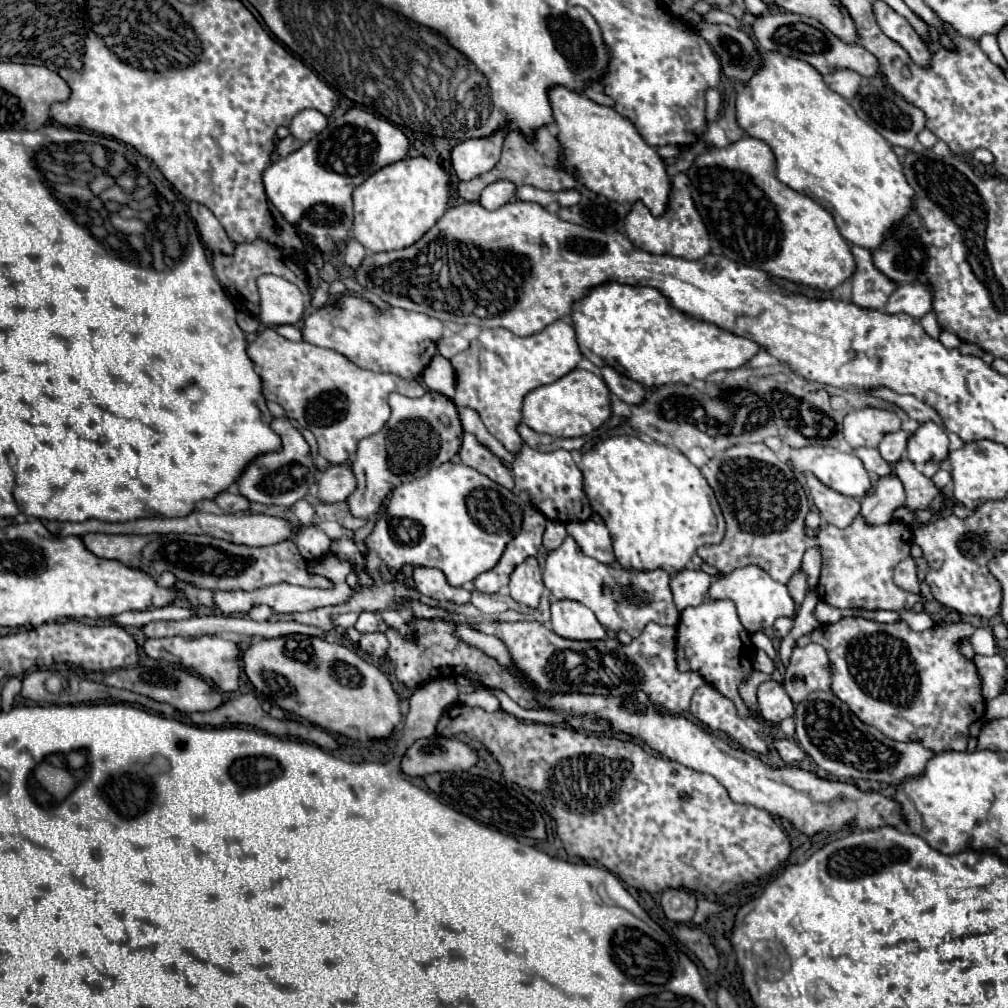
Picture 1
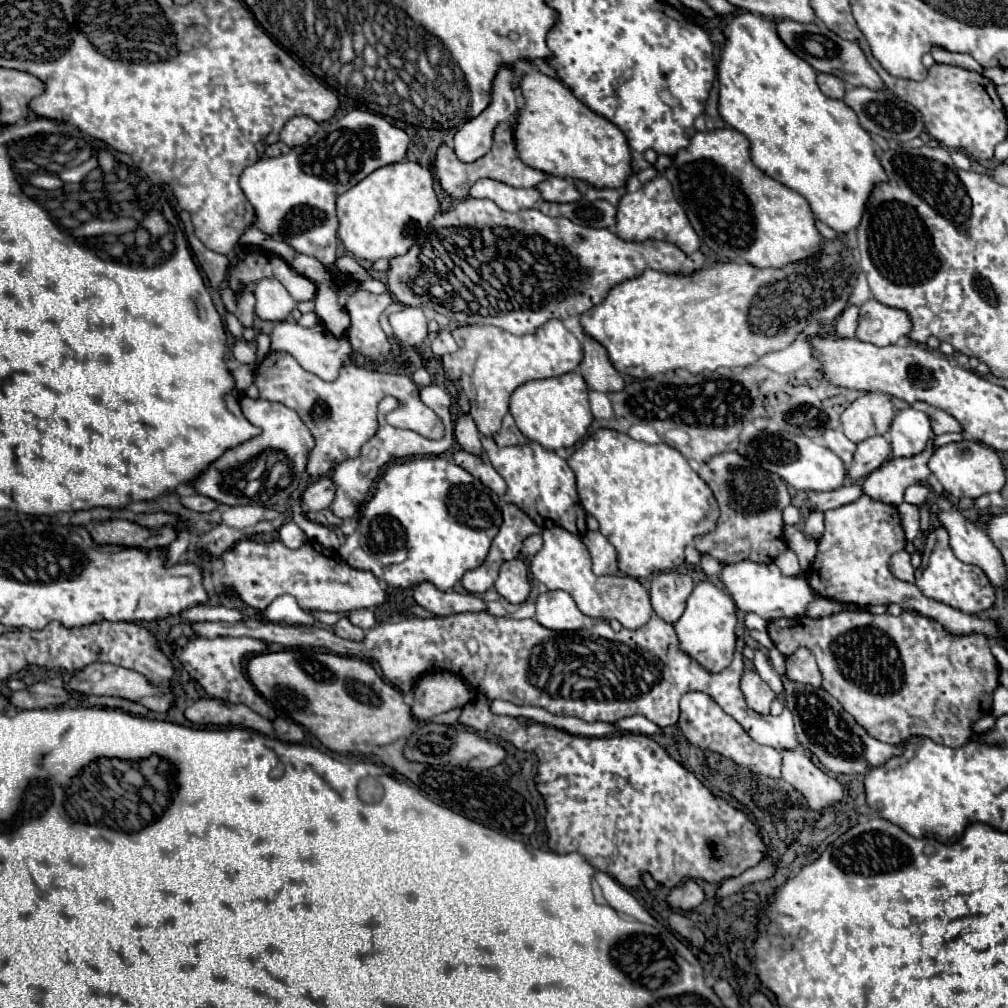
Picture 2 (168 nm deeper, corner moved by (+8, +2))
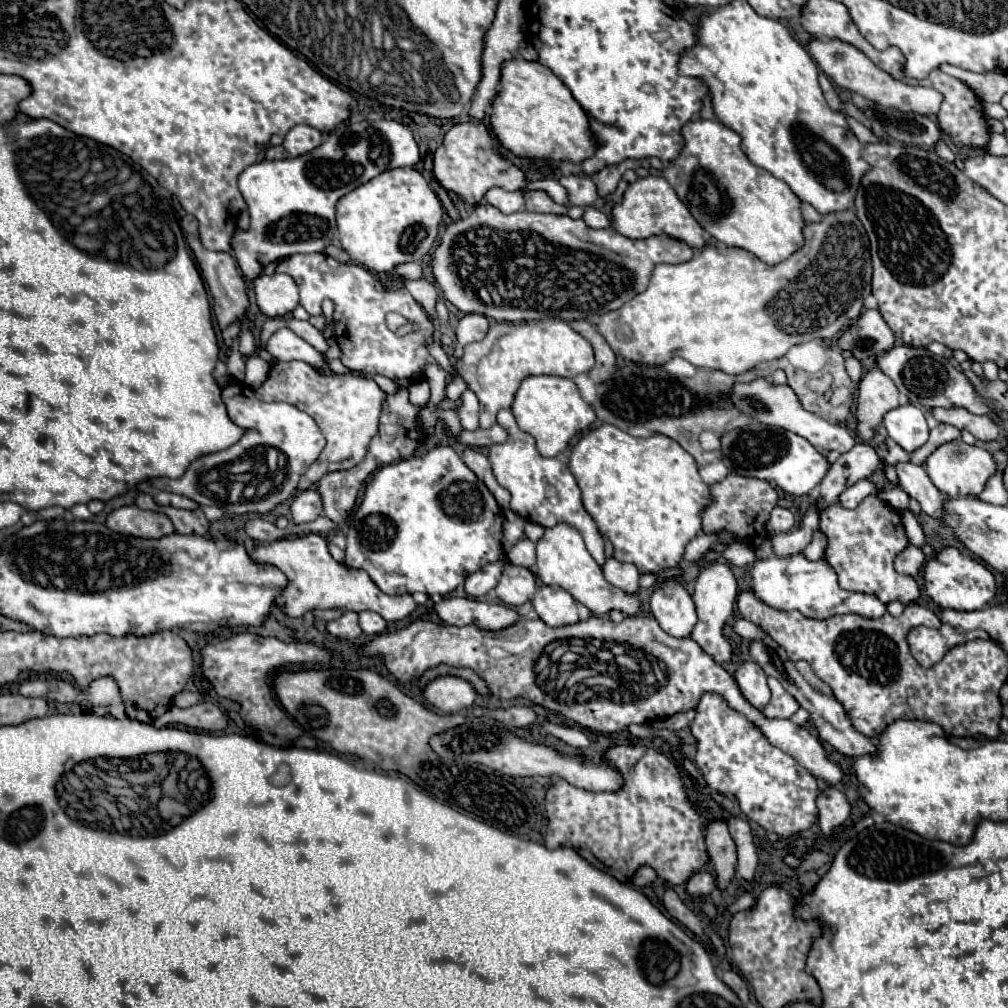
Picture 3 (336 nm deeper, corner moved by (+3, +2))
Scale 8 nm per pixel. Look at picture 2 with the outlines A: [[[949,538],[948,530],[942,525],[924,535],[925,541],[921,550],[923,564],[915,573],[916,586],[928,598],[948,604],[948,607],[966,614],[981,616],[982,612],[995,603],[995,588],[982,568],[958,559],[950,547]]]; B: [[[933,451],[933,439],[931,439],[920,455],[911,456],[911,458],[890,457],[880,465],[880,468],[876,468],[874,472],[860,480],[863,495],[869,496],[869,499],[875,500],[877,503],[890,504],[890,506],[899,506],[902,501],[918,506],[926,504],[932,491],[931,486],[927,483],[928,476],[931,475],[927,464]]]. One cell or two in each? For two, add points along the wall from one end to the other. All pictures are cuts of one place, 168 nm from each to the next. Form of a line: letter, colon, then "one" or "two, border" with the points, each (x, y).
A: one
B: two, border (926, 483), (920, 481), (912, 483), (903, 492), (903, 500)

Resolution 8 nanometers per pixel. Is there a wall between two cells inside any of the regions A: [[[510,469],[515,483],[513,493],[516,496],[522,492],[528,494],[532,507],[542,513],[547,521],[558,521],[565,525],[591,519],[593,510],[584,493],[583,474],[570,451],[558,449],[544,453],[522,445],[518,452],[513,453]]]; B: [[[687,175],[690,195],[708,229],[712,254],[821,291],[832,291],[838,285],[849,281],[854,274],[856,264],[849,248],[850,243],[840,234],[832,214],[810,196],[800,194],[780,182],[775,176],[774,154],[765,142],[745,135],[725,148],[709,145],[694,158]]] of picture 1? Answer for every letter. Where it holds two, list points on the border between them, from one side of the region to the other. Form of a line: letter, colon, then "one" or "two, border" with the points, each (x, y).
A: one
B: one

